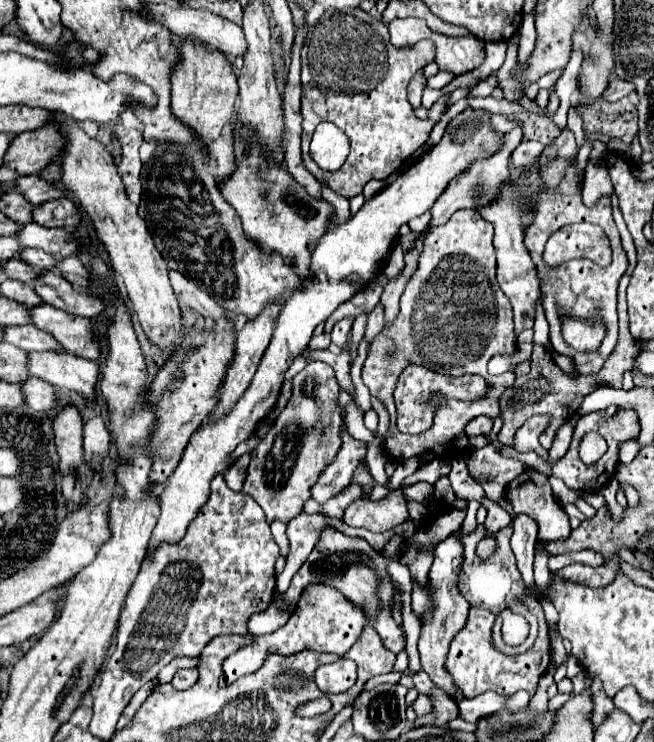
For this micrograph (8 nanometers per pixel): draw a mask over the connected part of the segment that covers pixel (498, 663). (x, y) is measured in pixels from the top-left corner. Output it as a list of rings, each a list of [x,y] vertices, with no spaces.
[[[527,600],[527,606],[531,608],[531,612],[539,618],[539,628],[541,634],[535,640],[535,644],[531,646],[529,652],[519,654],[519,656],[507,656],[501,654],[491,640],[491,628],[493,628],[493,620],[495,616],[483,608],[471,608],[469,610],[469,620],[467,626],[463,628],[463,632],[459,632],[459,636],[455,636],[455,640],[449,646],[449,656],[445,660],[445,668],[451,674],[451,678],[455,680],[457,688],[465,694],[465,698],[475,698],[487,690],[493,690],[501,696],[513,696],[519,690],[529,692],[529,696],[533,696],[537,692],[539,686],[539,678],[547,672],[549,664],[551,664],[551,644],[549,644],[549,626],[545,622],[543,616],[543,608],[537,600]]]

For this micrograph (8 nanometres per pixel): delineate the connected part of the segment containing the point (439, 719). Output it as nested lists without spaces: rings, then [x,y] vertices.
[[[435,688],[431,694],[431,702],[433,702],[433,712],[427,716],[421,716],[413,722],[413,726],[421,726],[421,724],[447,724],[449,720],[459,716],[459,708],[457,702],[447,696],[447,692],[443,692],[441,688]]]

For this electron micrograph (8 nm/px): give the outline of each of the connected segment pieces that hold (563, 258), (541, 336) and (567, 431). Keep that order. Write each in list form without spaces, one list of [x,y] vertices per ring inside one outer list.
[[[571,224],[555,232],[545,246],[545,264],[557,268],[571,258],[589,258],[605,268],[609,264],[609,242],[603,230],[593,224]]]
[[[537,304],[537,312],[535,312],[535,344],[543,344],[549,348],[549,324],[545,320],[545,310],[541,304]]]
[[[565,422],[553,440],[553,448],[549,450],[549,462],[557,462],[565,456],[567,448],[571,444],[571,436],[573,436],[573,426],[571,426],[571,422]]]

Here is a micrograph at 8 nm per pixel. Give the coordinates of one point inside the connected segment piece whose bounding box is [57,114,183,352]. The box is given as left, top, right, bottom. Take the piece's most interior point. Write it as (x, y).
(89, 173)

